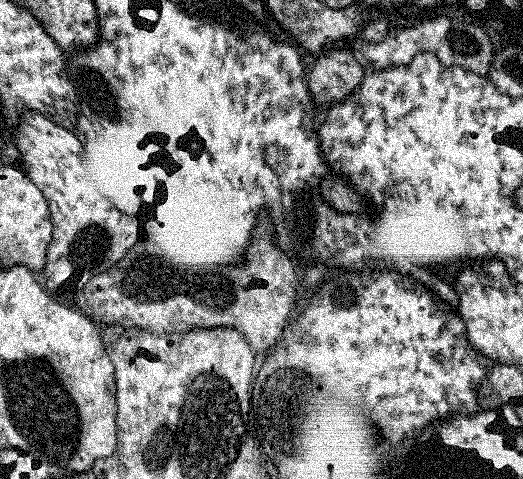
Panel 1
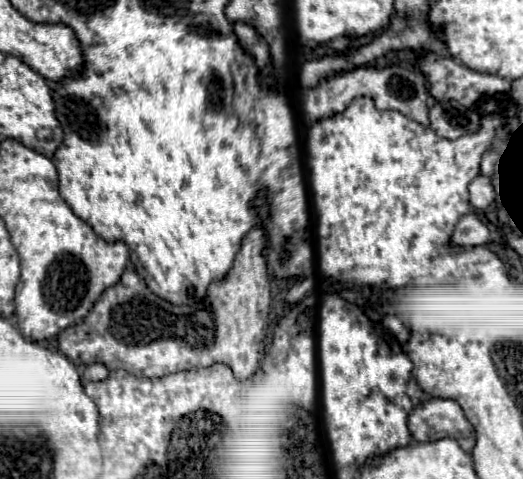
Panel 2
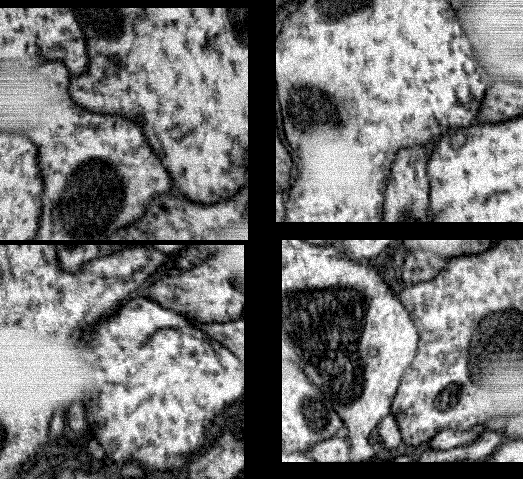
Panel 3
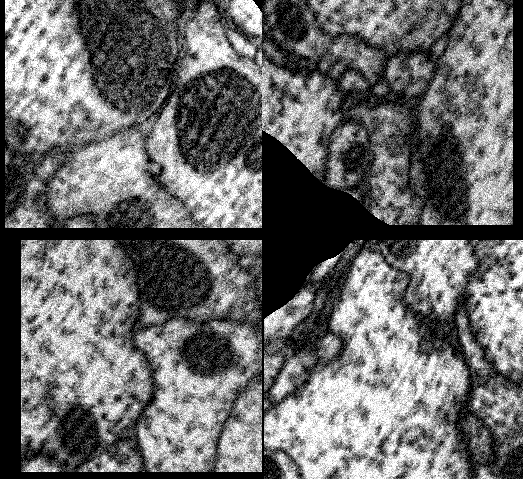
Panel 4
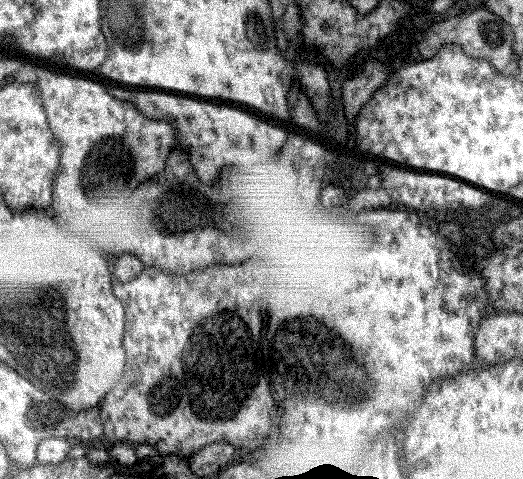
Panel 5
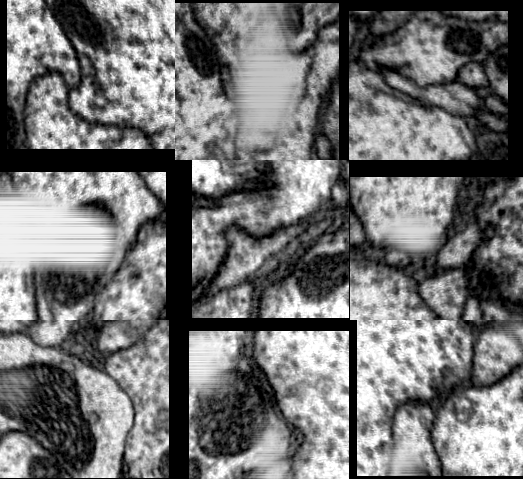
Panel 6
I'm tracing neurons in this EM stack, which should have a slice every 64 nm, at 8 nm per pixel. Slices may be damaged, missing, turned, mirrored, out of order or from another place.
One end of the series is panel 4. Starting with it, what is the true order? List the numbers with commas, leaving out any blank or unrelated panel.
4, 1, 2, 5, 3, 6

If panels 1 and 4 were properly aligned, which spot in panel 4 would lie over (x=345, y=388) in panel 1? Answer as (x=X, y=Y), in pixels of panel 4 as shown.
(x=80, y=48)

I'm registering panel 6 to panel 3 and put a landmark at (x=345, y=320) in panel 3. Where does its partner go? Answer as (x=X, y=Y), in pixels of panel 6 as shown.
(x=58, y=392)

